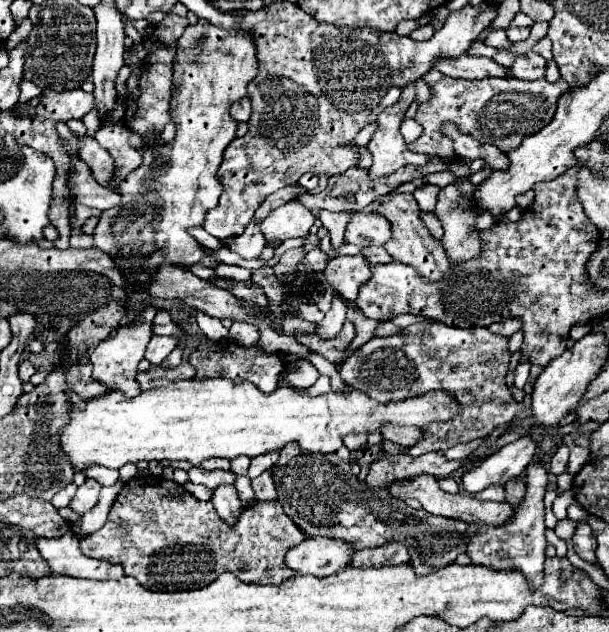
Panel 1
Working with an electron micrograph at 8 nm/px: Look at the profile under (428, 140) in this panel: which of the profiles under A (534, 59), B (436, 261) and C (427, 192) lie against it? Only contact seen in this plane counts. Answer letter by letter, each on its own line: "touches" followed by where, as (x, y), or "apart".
A: touches (525, 79)
B: apart
C: apart

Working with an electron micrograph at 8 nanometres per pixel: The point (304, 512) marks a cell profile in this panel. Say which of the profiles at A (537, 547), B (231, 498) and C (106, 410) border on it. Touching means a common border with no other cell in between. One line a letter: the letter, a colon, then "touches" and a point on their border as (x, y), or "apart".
A: touches (468, 537)
B: apart
C: touches (317, 452)

